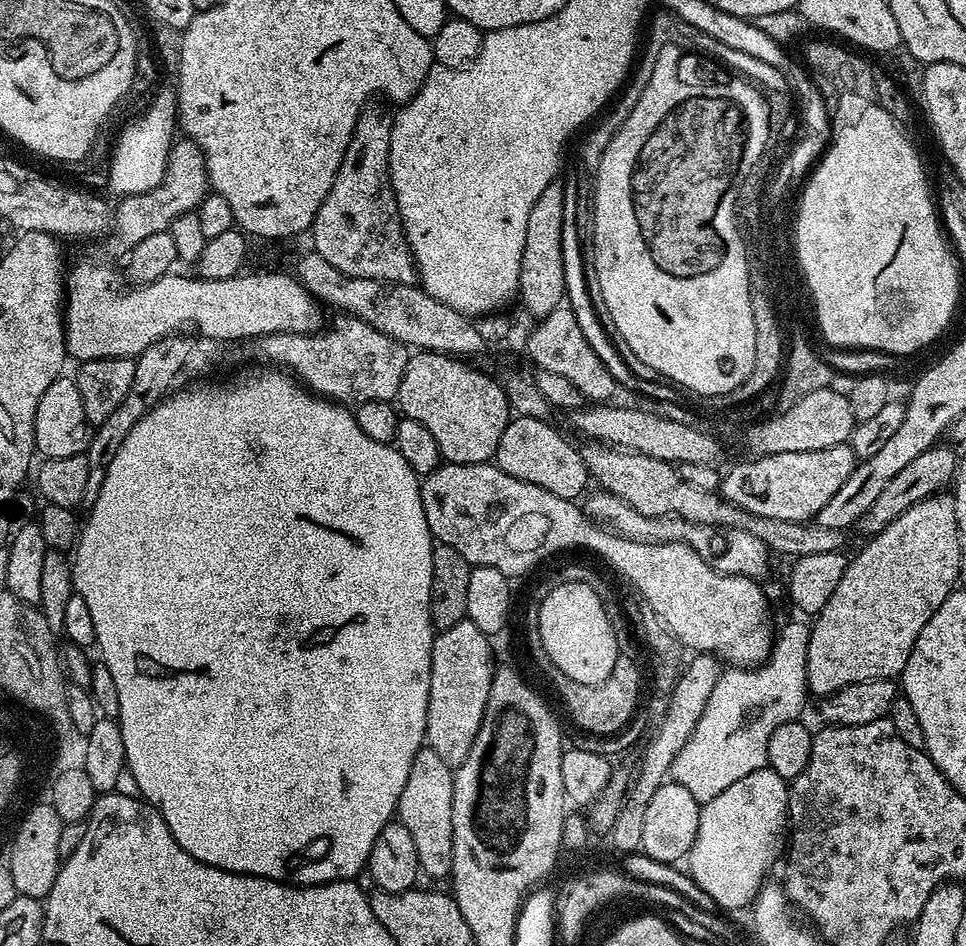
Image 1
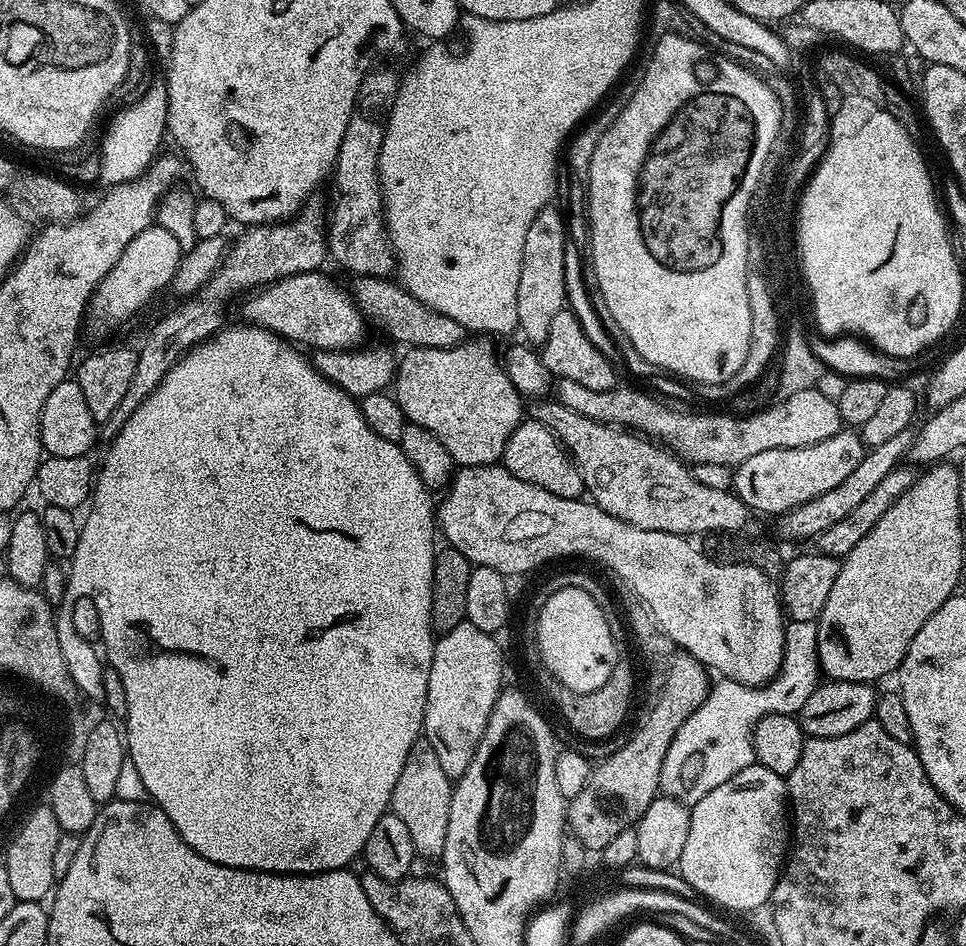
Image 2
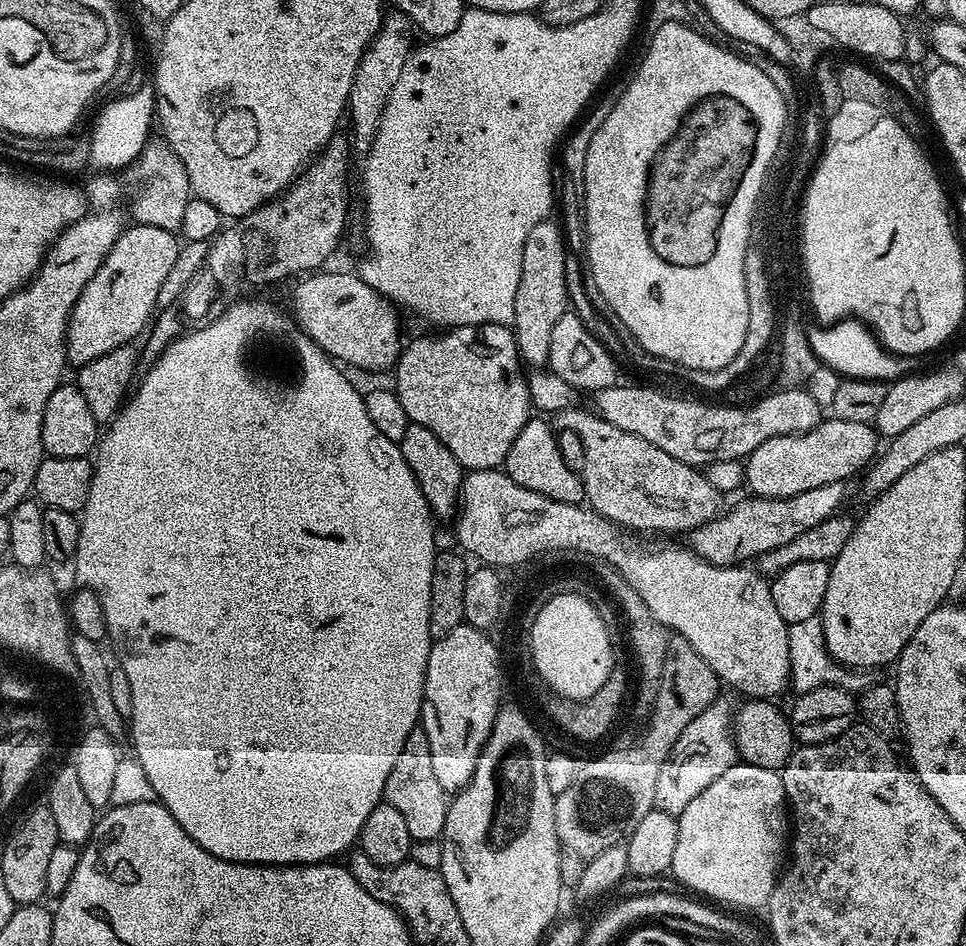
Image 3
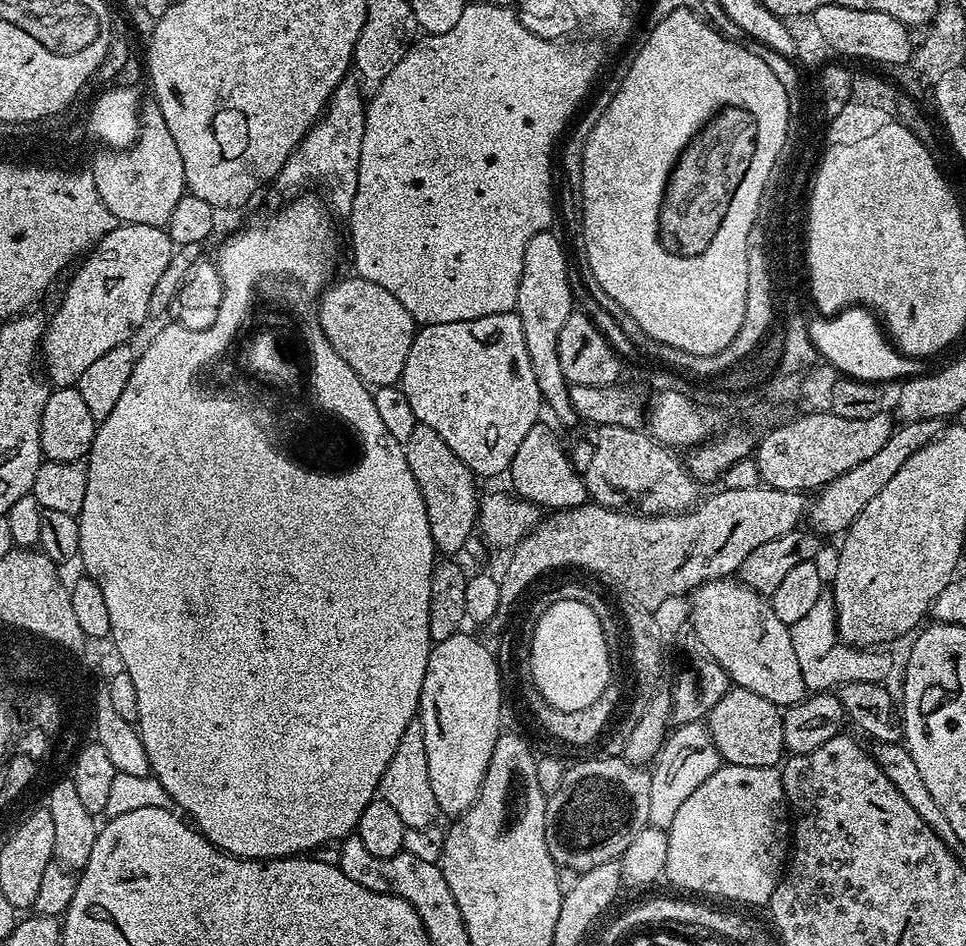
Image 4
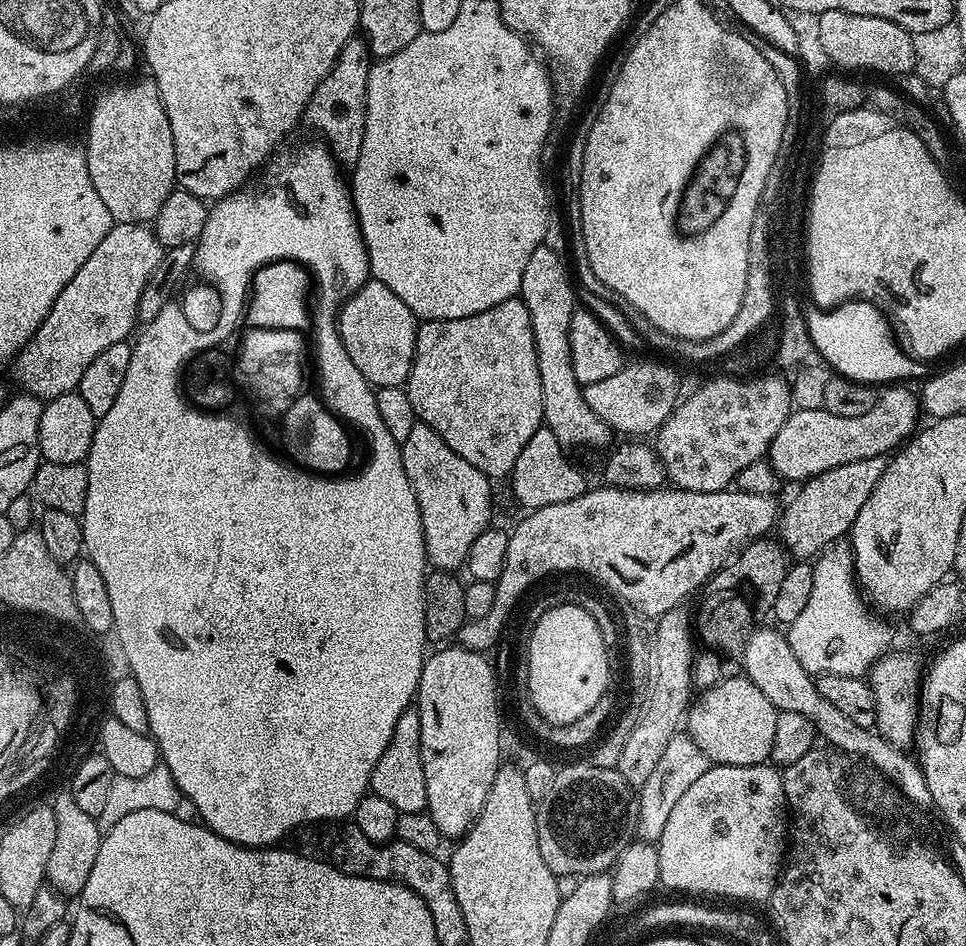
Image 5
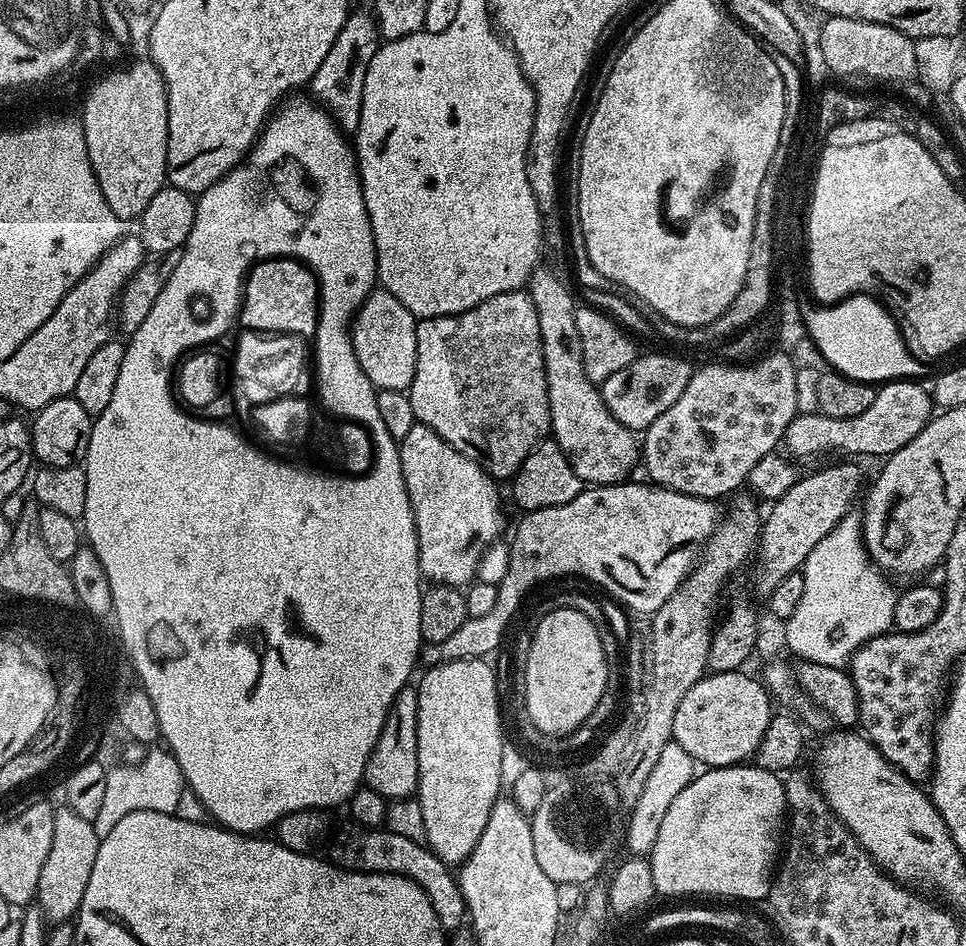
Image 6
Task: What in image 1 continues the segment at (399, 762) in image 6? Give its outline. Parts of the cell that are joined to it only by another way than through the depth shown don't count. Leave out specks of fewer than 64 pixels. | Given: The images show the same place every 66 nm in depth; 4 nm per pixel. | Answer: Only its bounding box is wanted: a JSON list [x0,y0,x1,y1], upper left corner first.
[396,747,454,880]

